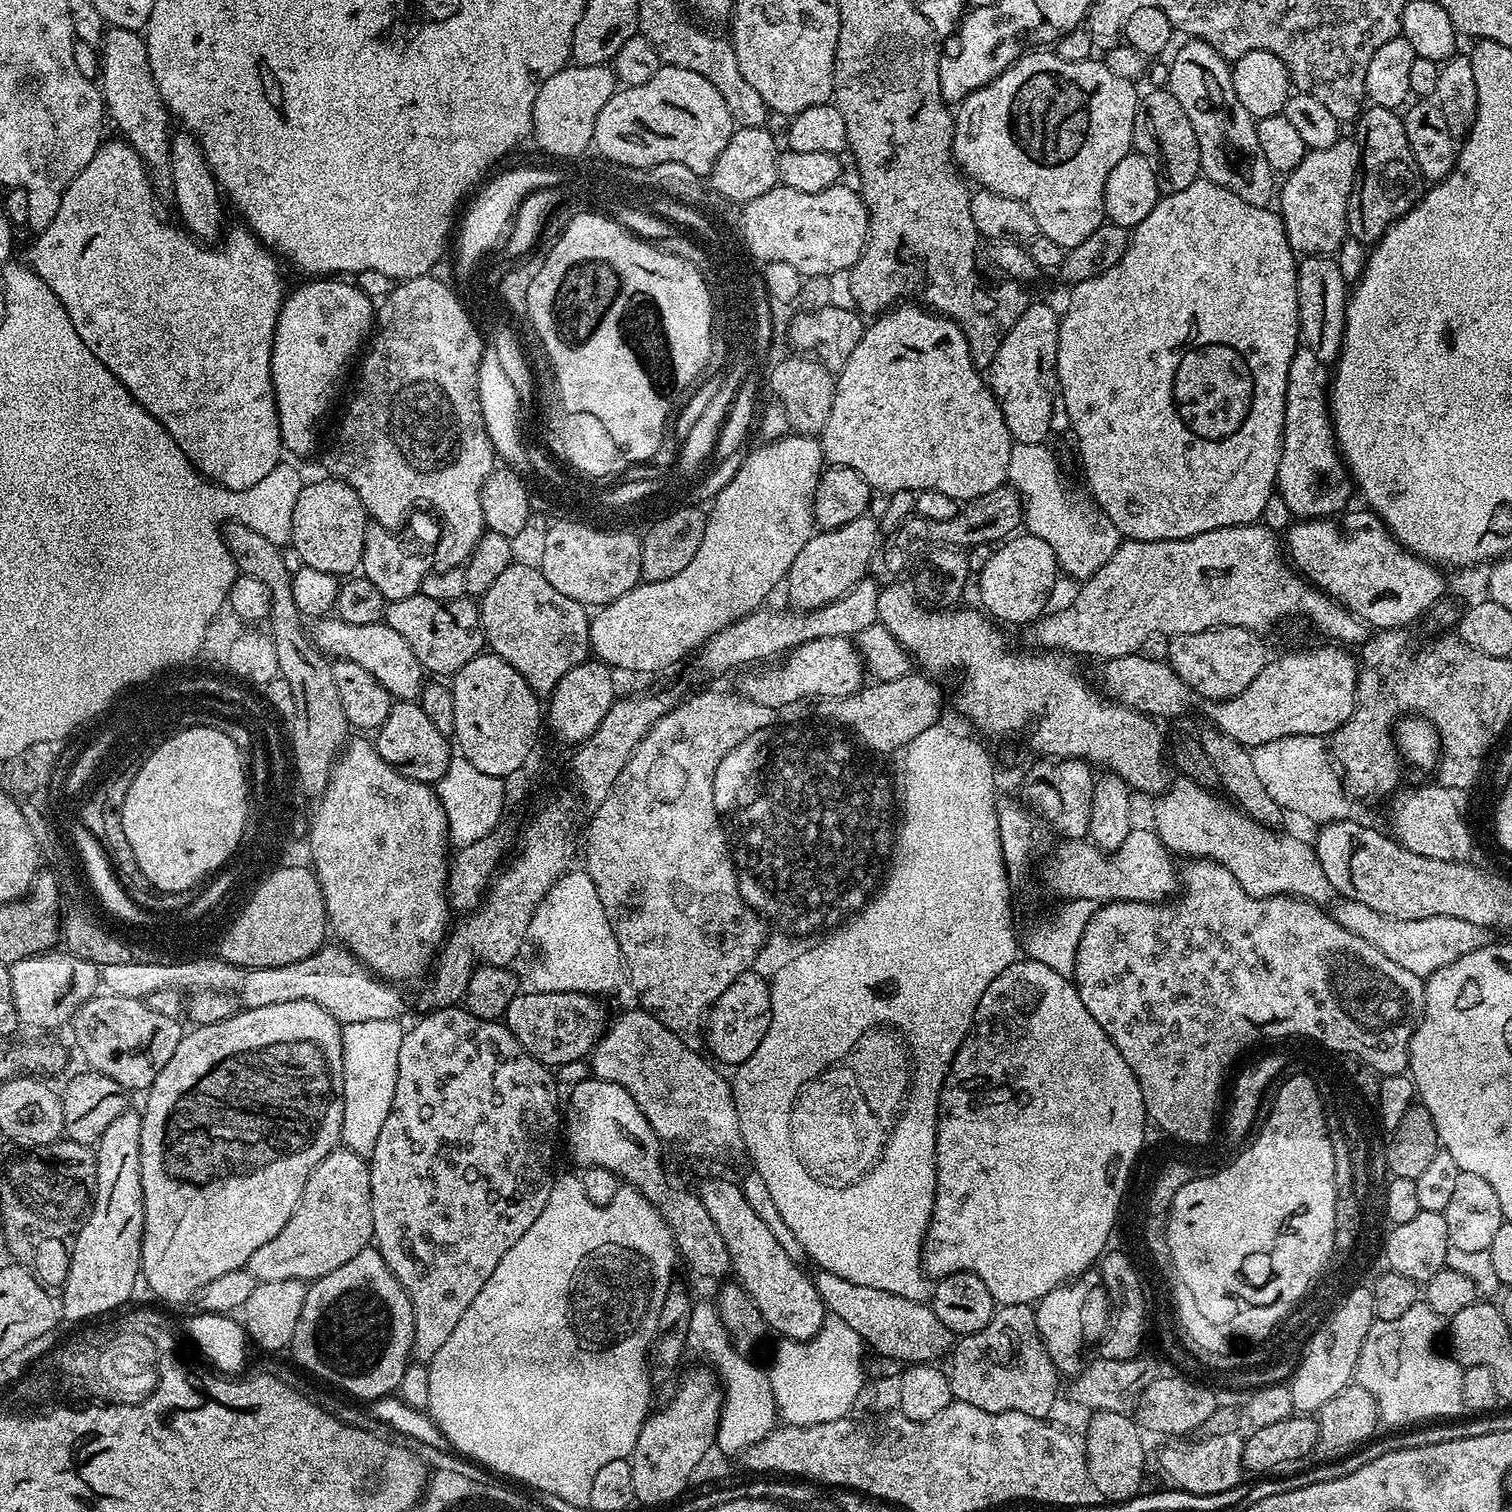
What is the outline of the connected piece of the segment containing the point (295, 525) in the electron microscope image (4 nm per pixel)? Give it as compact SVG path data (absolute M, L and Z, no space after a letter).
M327 479L305 483L298 494L298 502L294 502L290 548L297 552L303 567L323 570L337 578L348 578L360 568L370 517L358 494L354 494L346 481Z

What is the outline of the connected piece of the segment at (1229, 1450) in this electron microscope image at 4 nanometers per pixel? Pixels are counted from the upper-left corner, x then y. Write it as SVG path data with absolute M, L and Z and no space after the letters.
M1239 1431L1230 1434L1218 1434L1217 1436L1205 1435L1204 1440L1197 1444L1188 1444L1183 1448L1183 1443L1172 1442L1169 1448L1160 1452L1160 1464L1164 1472L1173 1480L1171 1482L1177 1489L1186 1492L1195 1492L1202 1495L1218 1494L1220 1491L1230 1490L1241 1483L1246 1469L1242 1462L1242 1450L1244 1442Z

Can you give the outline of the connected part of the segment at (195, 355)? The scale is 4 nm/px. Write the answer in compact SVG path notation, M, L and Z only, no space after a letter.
M116 138L109 142L101 143L100 149L94 154L94 158L90 158L88 165L80 171L79 179L84 180L84 196L77 190L69 190L62 194L62 202L58 206L58 210L54 214L54 218L39 233L40 236L32 244L32 260L30 259L30 267L32 271L38 274L38 278L42 278L42 282L46 282L46 286L50 286L50 290L54 290L54 294L58 298L58 302L62 302L62 306L66 310L66 314L70 314L70 322L74 322L74 330L78 330L78 338L82 338L82 342L86 342L86 346L90 350L90 354L94 354L94 358L98 358L98 362L102 362L102 366L106 366L106 370L110 370L110 374L114 374L114 378L118 378L118 382L122 382L122 386L126 386L126 390L133 396L140 405L148 411L148 413L156 419L156 421L166 429L170 434L170 438L174 438L174 442L186 454L186 458L191 464L197 468L209 481L215 482L221 488L229 488L232 492L241 492L250 486L258 486L258 482L262 482L262 478L266 478L266 474L270 474L270 470L274 470L274 466L278 466L282 462L282 449L284 443L280 437L280 419L278 418L278 406L276 405L276 396L271 393L272 390L272 347L274 346L274 336L276 327L278 326L278 318L280 311L284 306L286 299L286 289L284 290L284 276L280 273L281 261L278 259L277 253L271 248L265 248L260 242L260 237L255 236L247 227L240 228L229 227L226 235L223 237L219 246L202 246L201 241L195 236L189 234L183 227L175 228L172 224L167 224L162 217L156 213L156 200L152 181L149 177L149 171L145 167L142 158L135 150L123 139Z

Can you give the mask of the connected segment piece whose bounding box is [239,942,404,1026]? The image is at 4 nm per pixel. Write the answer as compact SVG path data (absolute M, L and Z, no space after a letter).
M336 942L325 943L316 953L310 954L302 961L282 966L254 968L243 973L244 981L240 984L241 1009L258 1006L278 1006L278 1002L314 1002L326 1010L340 1025L350 1022L370 1022L371 1020L400 1020L404 1012L404 996L397 985L374 976L365 964L360 963L353 952Z

